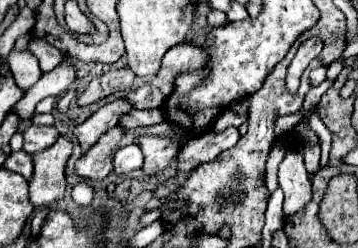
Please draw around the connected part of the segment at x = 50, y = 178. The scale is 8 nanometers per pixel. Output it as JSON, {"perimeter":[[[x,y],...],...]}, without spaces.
{"perimeter":[[[64,135],[58,141],[32,155],[34,159],[34,175],[30,179],[30,201],[38,207],[50,205],[56,199],[64,197],[66,191],[66,177],[64,167],[72,153],[72,141]]]}

